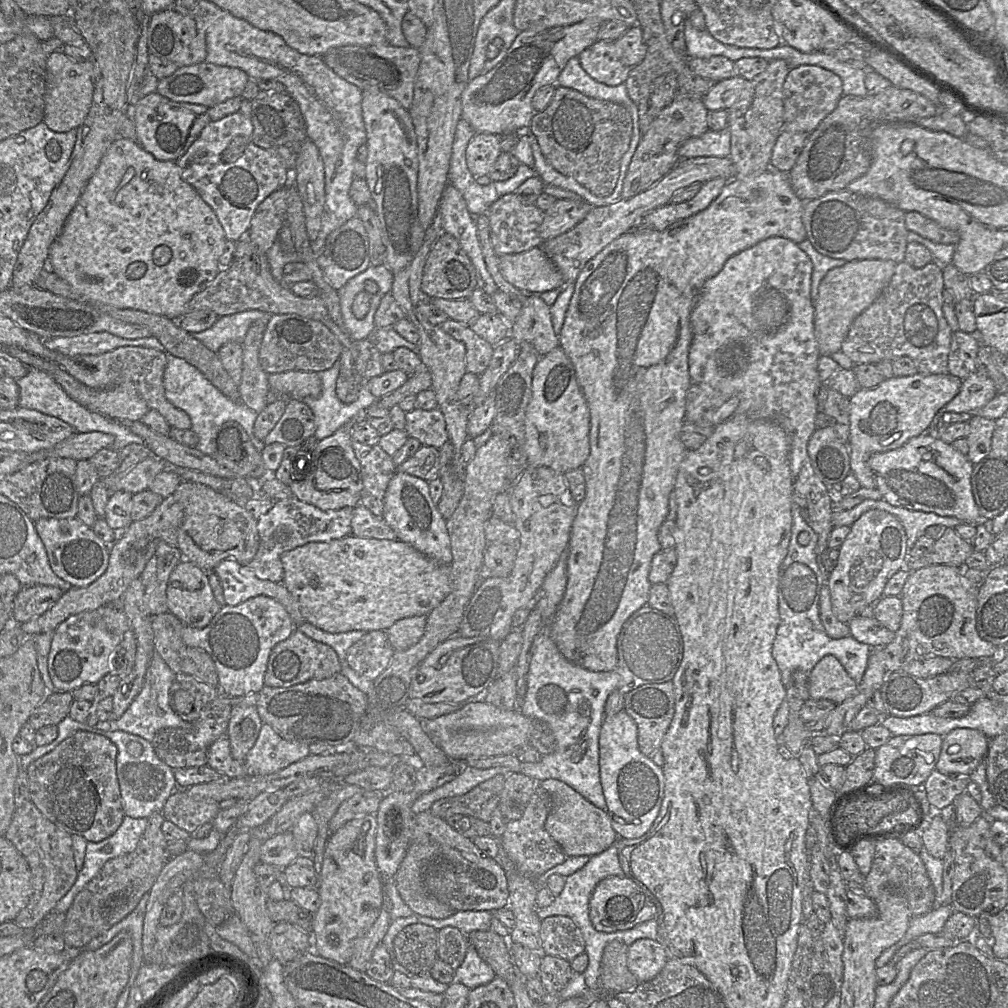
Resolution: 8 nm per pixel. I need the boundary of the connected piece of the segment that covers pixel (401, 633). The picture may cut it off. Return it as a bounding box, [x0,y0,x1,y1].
[385,615,427,651]

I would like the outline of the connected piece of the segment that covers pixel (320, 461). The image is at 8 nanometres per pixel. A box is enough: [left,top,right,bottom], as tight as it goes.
[289,410,366,511]

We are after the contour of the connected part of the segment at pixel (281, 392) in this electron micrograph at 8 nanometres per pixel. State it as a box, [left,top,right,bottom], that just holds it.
[268,371,322,400]

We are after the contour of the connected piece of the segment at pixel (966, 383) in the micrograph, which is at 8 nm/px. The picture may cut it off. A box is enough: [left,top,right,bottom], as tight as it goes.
[930,371,997,432]

